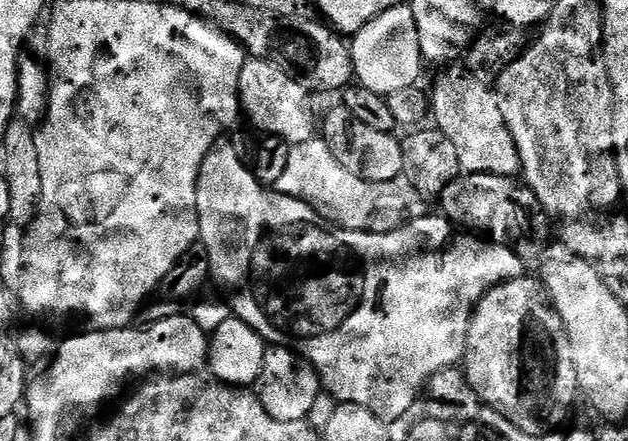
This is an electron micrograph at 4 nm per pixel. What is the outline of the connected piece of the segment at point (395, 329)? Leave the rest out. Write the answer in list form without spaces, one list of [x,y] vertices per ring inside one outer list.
[[[229,140],[216,142],[211,152],[207,152],[203,168],[199,168],[198,212],[201,233],[199,242],[209,253],[209,273],[214,283],[217,281],[219,285],[225,286],[232,313],[248,324],[266,343],[283,346],[300,354],[320,378],[324,393],[336,398],[338,403],[363,404],[363,408],[371,408],[371,412],[375,412],[379,420],[387,423],[399,420],[399,416],[403,416],[403,412],[407,412],[407,408],[422,397],[429,381],[437,372],[456,367],[464,359],[473,308],[486,290],[512,278],[520,278],[527,270],[526,263],[522,262],[520,256],[506,246],[498,246],[496,242],[482,240],[480,237],[468,238],[465,235],[468,233],[465,232],[455,232],[453,223],[444,216],[416,218],[413,222],[400,226],[398,230],[388,230],[382,234],[372,234],[366,230],[342,230],[319,216],[319,212],[312,210],[303,200],[278,194],[276,189],[262,186],[258,178],[251,176],[247,163],[239,160],[239,155],[235,153],[232,141]]]

